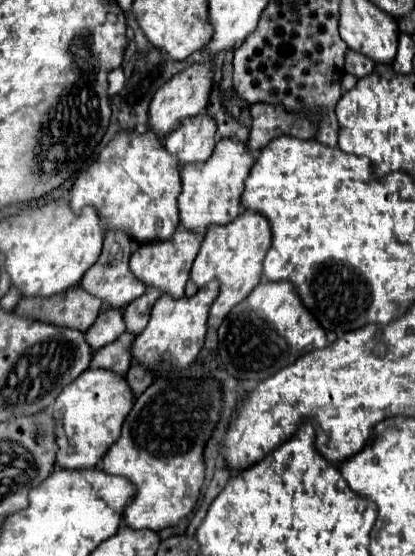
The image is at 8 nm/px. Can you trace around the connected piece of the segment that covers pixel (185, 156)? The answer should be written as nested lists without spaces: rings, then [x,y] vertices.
[[[200,114],[200,116],[194,116],[186,122],[182,122],[174,132],[172,136],[166,136],[164,138],[164,146],[166,150],[176,156],[176,160],[184,166],[184,164],[198,164],[198,162],[204,162],[208,160],[208,156],[212,154],[214,146],[216,146],[216,122],[212,118],[208,118],[206,114]]]

